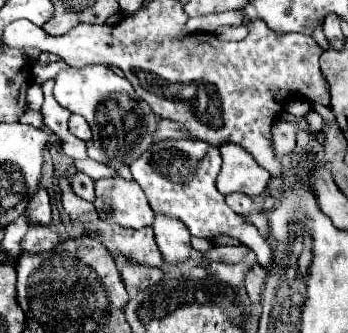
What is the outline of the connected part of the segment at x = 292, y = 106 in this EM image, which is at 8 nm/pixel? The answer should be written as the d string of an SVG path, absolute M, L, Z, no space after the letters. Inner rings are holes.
M291 99L291 101L287 101L285 103L285 111L289 111L289 113L293 113L293 115L307 115L309 111L311 111L311 105L303 99Z

